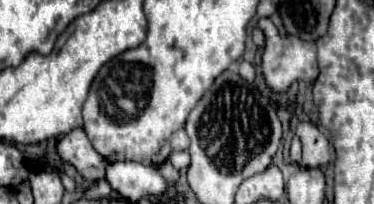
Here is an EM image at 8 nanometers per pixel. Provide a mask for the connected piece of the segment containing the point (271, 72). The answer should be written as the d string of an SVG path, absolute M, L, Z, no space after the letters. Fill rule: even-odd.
M261 18L257 24L265 32L265 50L261 56L261 68L263 68L263 78L265 84L273 92L285 92L293 80L305 80L307 74L317 74L317 46L315 42L305 42L297 36L289 34L277 34L275 24L269 18Z

